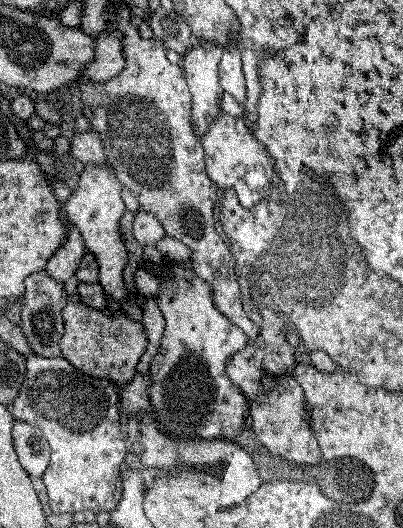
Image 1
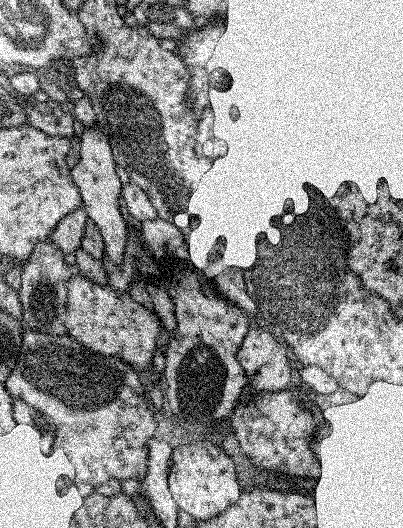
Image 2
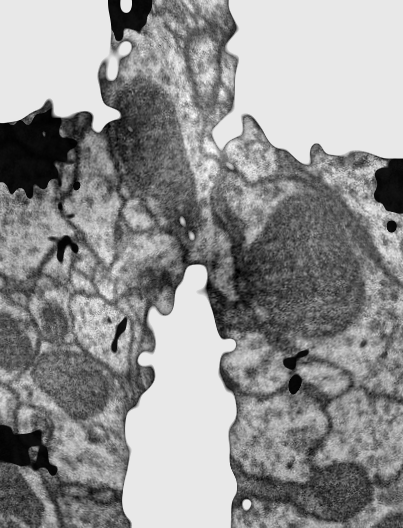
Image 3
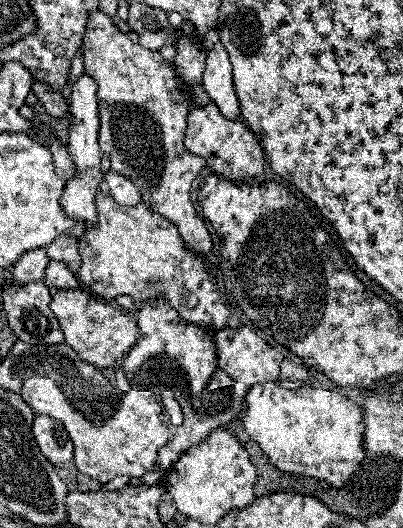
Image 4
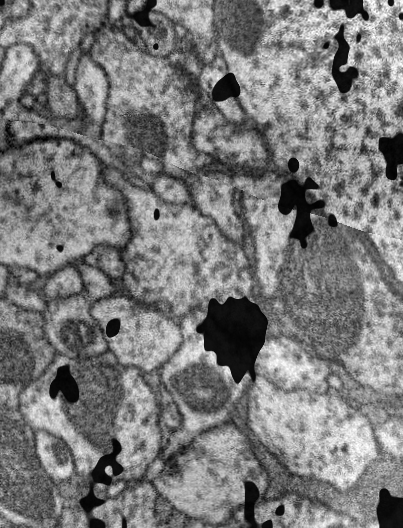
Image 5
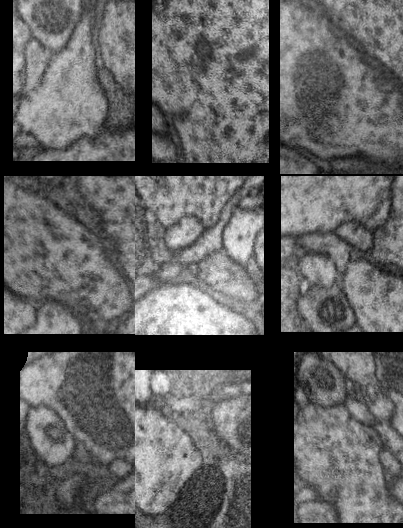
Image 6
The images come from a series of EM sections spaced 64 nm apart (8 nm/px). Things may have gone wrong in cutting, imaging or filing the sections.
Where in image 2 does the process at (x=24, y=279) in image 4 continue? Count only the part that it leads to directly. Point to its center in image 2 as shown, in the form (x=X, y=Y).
(x=68, y=237)

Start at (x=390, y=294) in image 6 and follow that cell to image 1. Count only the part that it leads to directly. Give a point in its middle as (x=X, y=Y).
(x=104, y=343)

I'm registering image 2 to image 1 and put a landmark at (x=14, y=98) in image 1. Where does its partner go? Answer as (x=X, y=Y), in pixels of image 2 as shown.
(x=14, y=73)

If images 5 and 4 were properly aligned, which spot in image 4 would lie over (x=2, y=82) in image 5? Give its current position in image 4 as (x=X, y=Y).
(x=0, y=94)

